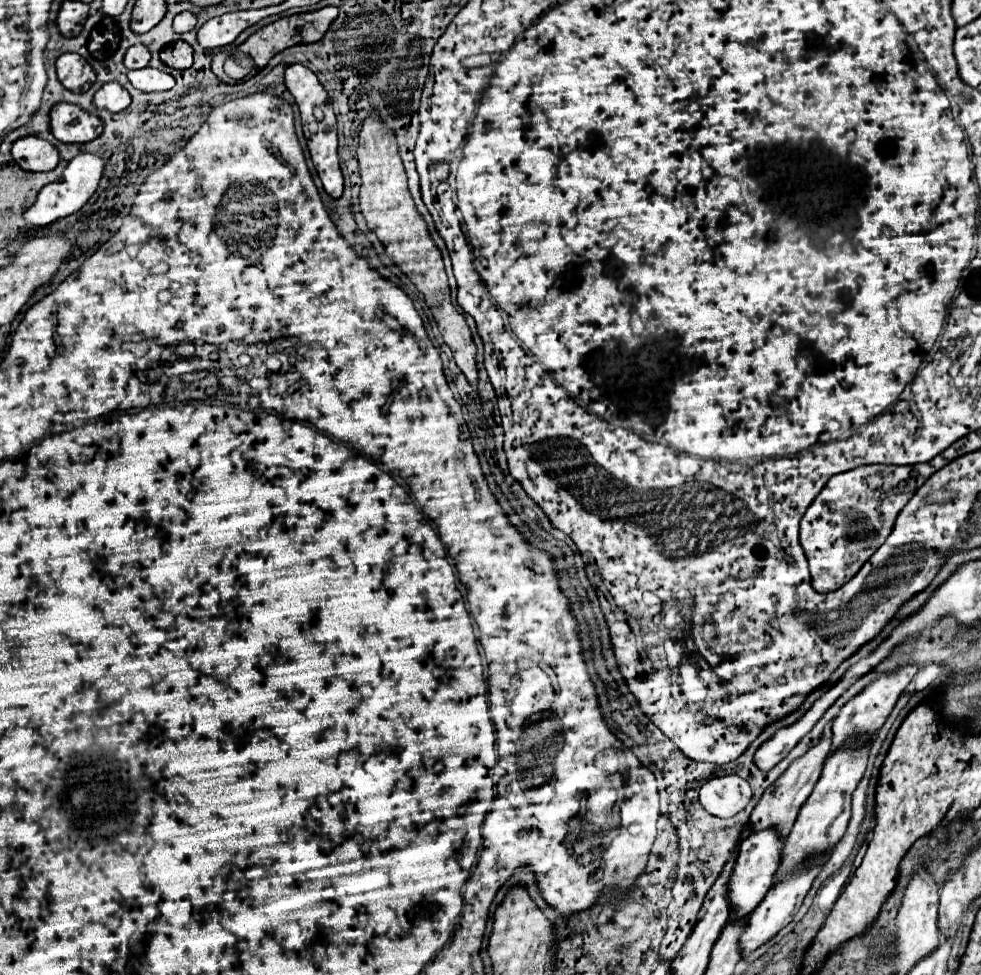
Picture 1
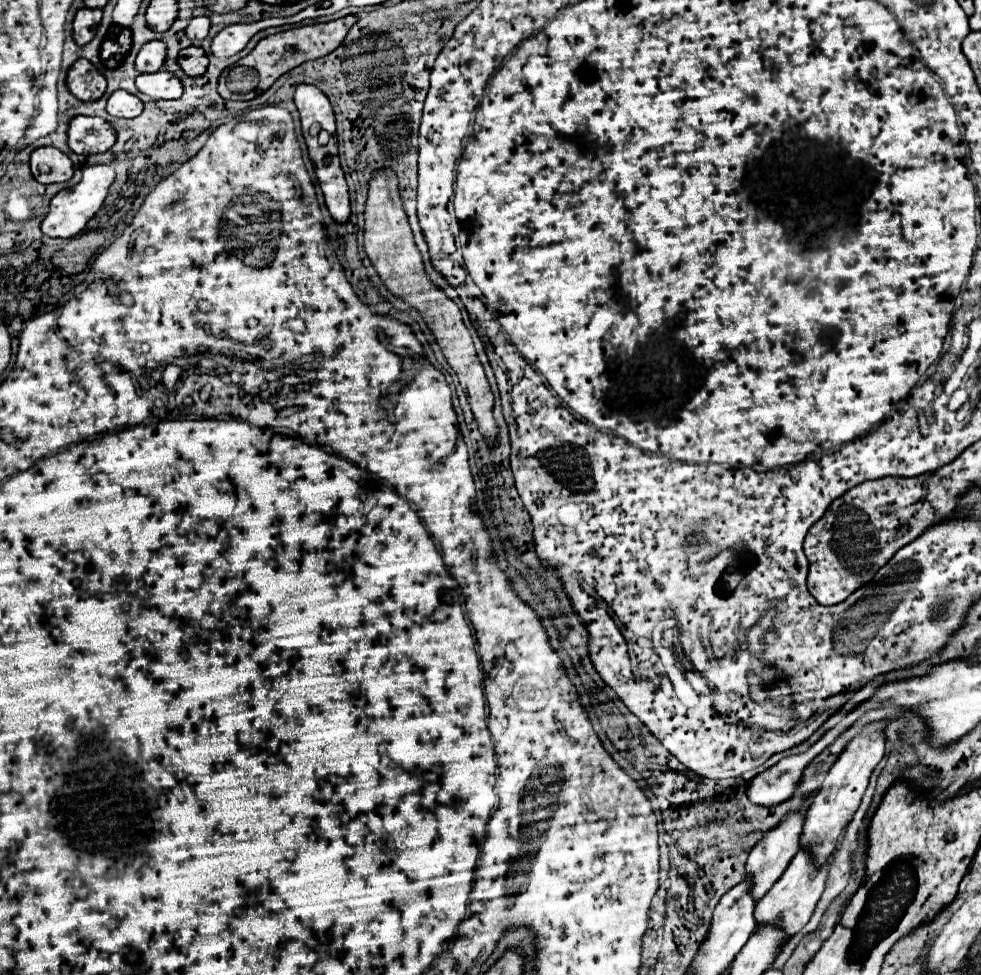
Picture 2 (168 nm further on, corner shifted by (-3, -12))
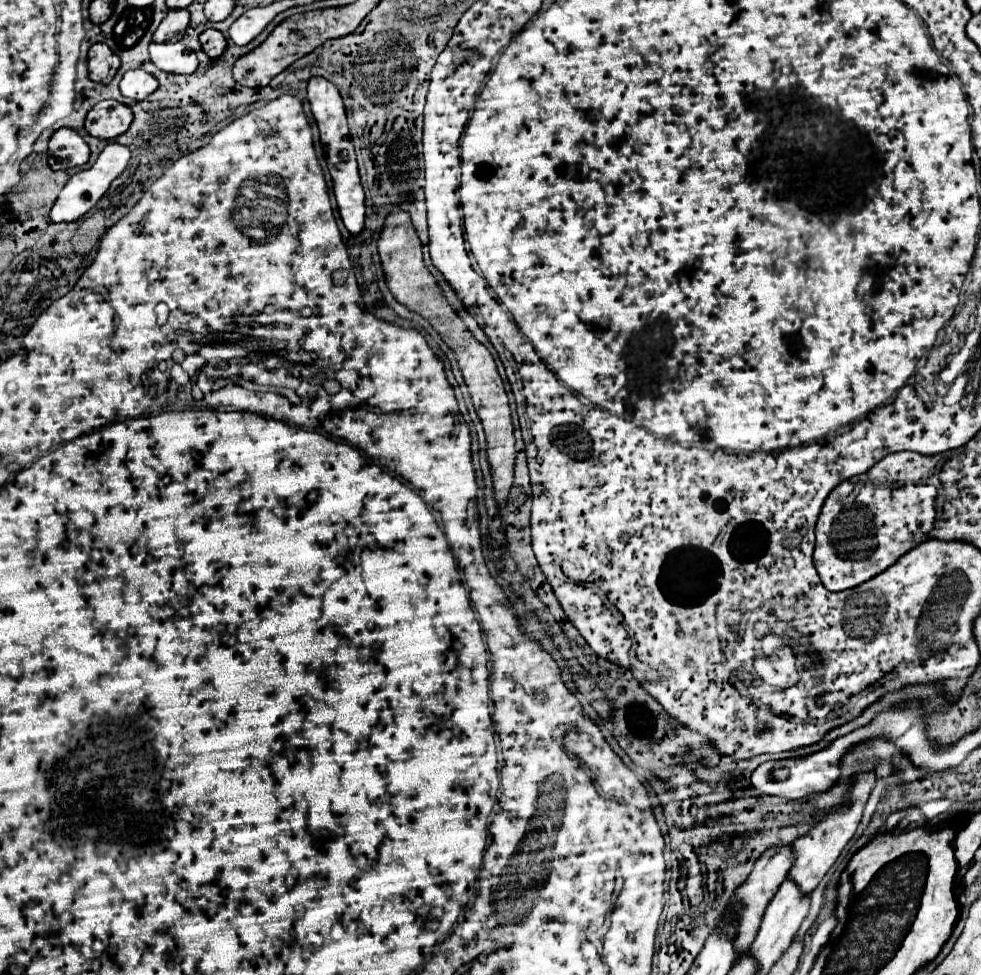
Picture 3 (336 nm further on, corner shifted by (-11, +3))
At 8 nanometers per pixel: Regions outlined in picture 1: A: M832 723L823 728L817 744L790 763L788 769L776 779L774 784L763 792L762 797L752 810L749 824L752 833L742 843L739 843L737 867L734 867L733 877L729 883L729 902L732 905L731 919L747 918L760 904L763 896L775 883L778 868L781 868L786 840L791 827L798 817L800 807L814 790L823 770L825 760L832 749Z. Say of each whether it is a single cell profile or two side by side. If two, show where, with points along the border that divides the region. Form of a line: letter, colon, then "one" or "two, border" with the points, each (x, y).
A: two, border (752, 833), (759, 828), (768, 827), (773, 824), (784, 837)

